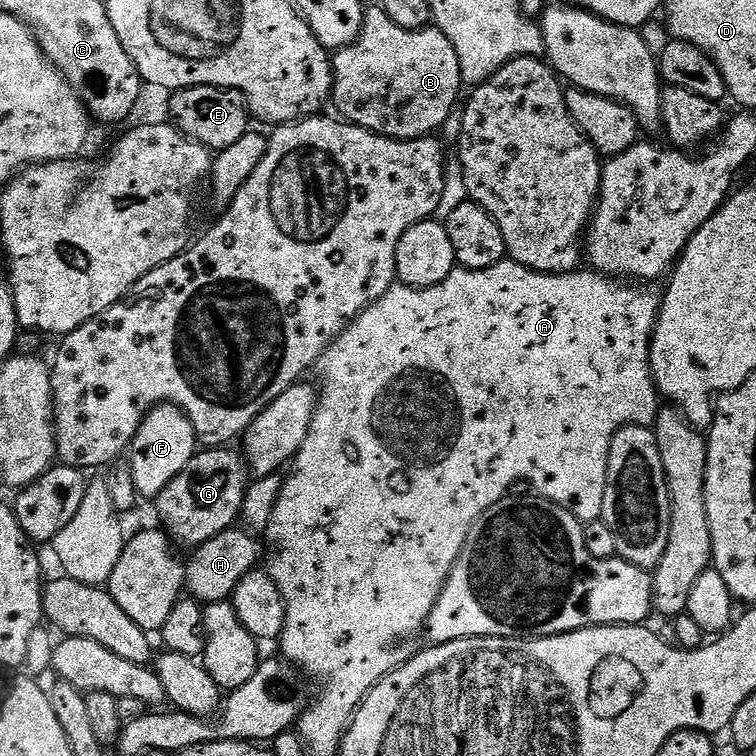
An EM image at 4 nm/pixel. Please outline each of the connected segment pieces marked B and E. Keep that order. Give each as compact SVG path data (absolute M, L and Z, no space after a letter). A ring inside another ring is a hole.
M369 7L364 14L364 24L360 27L358 38L350 46L339 49L331 57L332 61L332 94L331 103L341 117L349 124L370 130L379 136L391 140L417 140L423 136L439 133L450 110L458 106L456 100L462 91L458 54L450 46L450 38L442 34L435 26L418 30L402 30L390 22L383 7Z
M209 84L181 88L171 93L168 108L172 111L171 123L183 136L199 140L209 150L223 150L234 146L250 130L248 99L237 88L215 88Z

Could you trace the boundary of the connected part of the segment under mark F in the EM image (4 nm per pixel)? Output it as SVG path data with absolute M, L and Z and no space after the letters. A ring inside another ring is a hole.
M159 404L152 408L148 416L138 426L138 434L134 434L130 449L130 463L134 474L134 486L141 497L155 498L186 470L189 462L198 451L196 431L190 418L176 404Z

